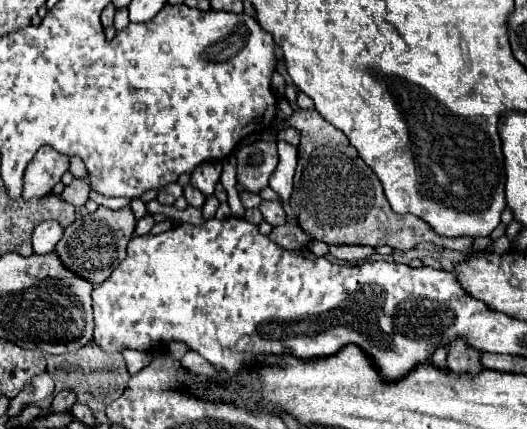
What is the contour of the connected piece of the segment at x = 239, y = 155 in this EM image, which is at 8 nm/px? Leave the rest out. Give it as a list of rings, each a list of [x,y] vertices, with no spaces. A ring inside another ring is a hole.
[[[276,142],[242,144],[236,150],[236,160],[238,160],[236,170],[238,182],[244,186],[244,190],[260,194],[264,188],[268,188],[270,176],[278,166]]]

